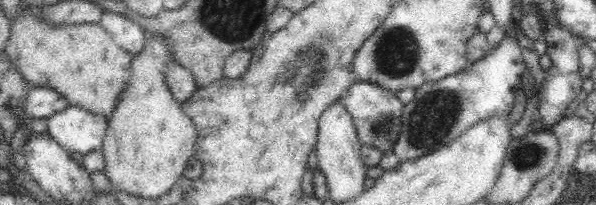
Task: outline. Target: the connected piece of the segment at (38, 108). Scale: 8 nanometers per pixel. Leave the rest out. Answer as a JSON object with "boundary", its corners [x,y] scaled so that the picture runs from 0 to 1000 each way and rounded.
{"boundary":[[[49,420],[44,444],[45,468],[42,468],[39,551],[50,580],[81,580],[116,512],[116,502],[109,493],[109,478],[96,454],[94,439],[89,439],[89,429]]]}

